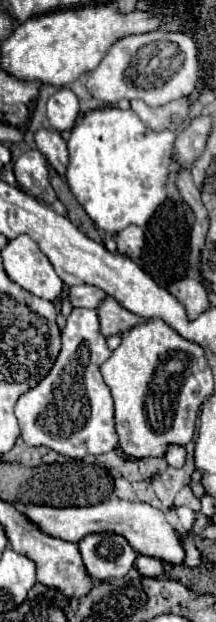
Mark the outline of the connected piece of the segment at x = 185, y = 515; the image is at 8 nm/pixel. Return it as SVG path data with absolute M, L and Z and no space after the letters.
M180 506L180 508L176 508L176 514L178 514L180 524L182 524L184 530L190 530L190 528L194 526L194 522L196 522L196 512L190 510L188 506Z

